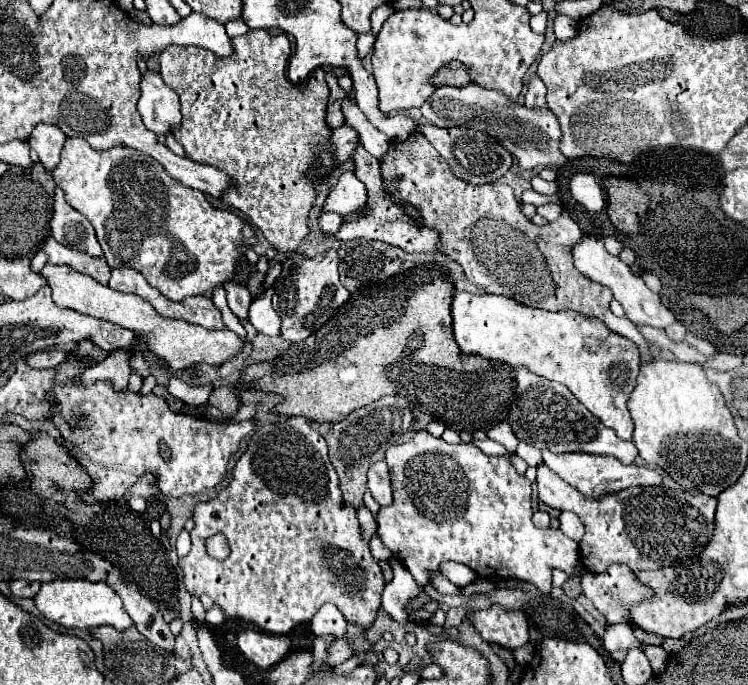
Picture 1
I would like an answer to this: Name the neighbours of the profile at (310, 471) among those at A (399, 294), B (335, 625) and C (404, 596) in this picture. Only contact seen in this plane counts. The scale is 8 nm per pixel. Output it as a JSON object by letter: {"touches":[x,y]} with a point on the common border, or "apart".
{"A":{"touches":[298,415]},"B":{"touches":[332,604]},"C":{"touches":[381,594]}}

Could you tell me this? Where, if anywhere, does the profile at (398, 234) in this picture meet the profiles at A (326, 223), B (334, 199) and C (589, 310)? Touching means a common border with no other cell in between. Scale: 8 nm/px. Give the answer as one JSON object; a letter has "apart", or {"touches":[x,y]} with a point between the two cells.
{"A":{"touches":[338,229]},"B":{"touches":[364,184]},"C":{"touches":[386,187]}}

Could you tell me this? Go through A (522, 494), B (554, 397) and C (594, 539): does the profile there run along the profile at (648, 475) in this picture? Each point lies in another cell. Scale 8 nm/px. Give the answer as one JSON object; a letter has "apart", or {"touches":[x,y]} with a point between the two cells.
{"A":"apart","B":{"touches":[589,452]},"C":{"touches":[588,497]}}

